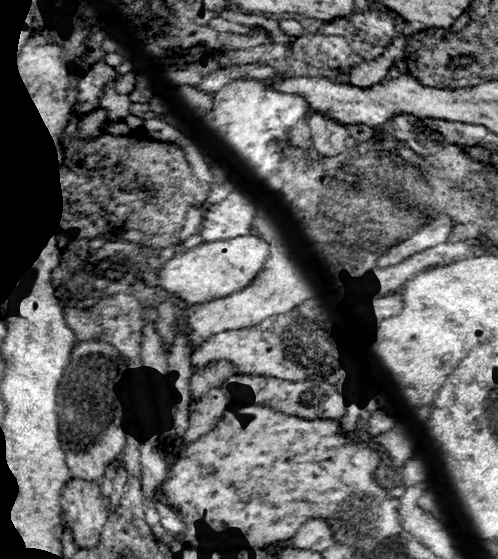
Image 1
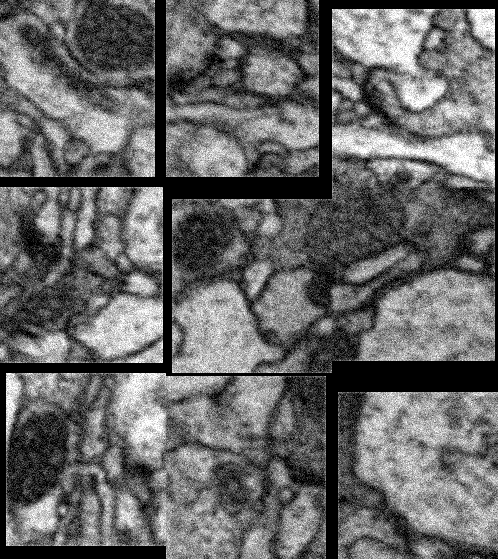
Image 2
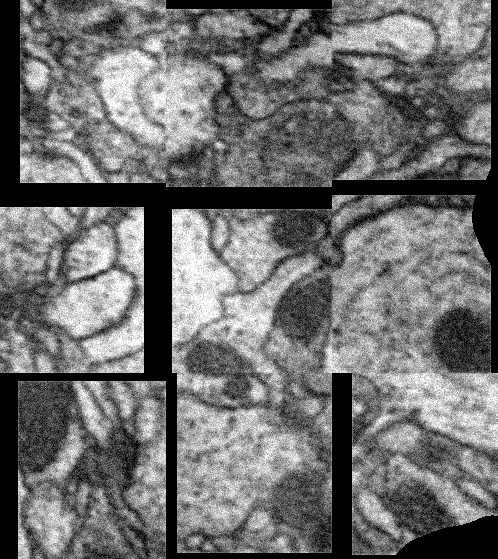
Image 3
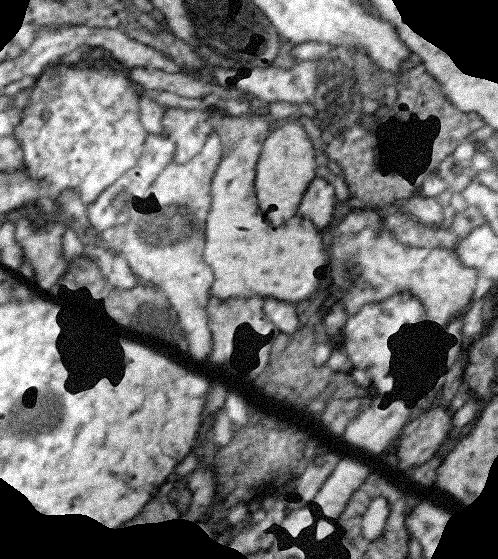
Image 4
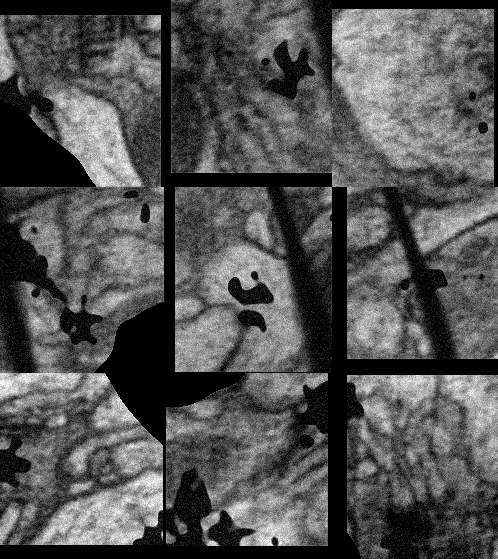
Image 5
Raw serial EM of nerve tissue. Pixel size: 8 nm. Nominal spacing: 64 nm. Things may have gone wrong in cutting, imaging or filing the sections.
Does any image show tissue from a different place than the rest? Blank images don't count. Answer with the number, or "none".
none

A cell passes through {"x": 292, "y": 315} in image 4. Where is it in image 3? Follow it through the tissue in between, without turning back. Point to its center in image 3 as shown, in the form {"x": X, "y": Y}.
{"x": 220, "y": 241}

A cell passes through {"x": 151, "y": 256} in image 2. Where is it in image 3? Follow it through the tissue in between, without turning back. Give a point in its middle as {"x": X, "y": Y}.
{"x": 115, "y": 75}

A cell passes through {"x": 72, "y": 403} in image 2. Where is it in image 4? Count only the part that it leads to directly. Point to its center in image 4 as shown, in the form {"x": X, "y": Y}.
{"x": 284, "y": 60}

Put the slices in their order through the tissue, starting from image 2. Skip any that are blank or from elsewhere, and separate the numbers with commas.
2, 5, 4, 1, 3

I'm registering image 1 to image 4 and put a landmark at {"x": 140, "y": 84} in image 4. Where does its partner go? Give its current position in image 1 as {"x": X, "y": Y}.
{"x": 178, "y": 452}

